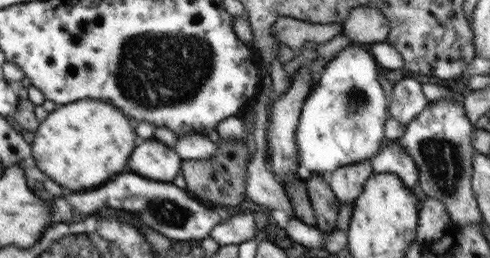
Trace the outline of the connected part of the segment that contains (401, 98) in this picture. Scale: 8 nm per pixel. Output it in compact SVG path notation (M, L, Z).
M404 77L393 87L393 94L388 103L388 114L406 127L428 102L423 95L422 84L412 77Z

